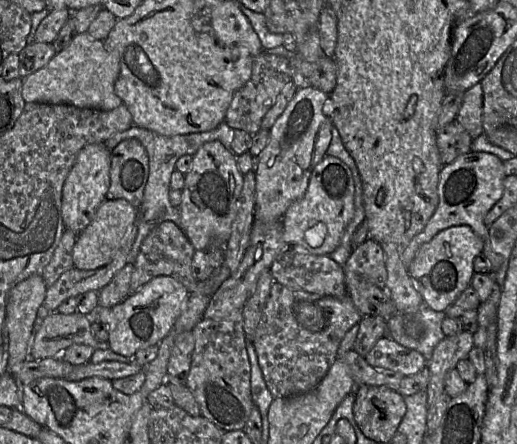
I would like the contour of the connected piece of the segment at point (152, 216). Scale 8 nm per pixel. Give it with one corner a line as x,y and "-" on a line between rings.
224,121
211,131
182,134
175,136
160,135
151,130
138,127
135,124
133,124
129,129
114,134
104,142
105,146
109,150
112,150
121,141
125,139
135,138
139,140
140,143
144,146
149,157
148,181
146,183
141,205
139,206
139,208
137,208
138,209
137,236
129,252
127,262
134,264
139,254
143,240
147,237
151,230
158,224
164,221
172,221
179,227
181,227
180,211
178,208
174,207
171,204
169,199
171,175
173,171
176,169
175,164
177,160
183,155
193,156
203,144
215,140
220,141
228,150
232,151
231,143
233,140
233,135
234,129
229,127
229,125

